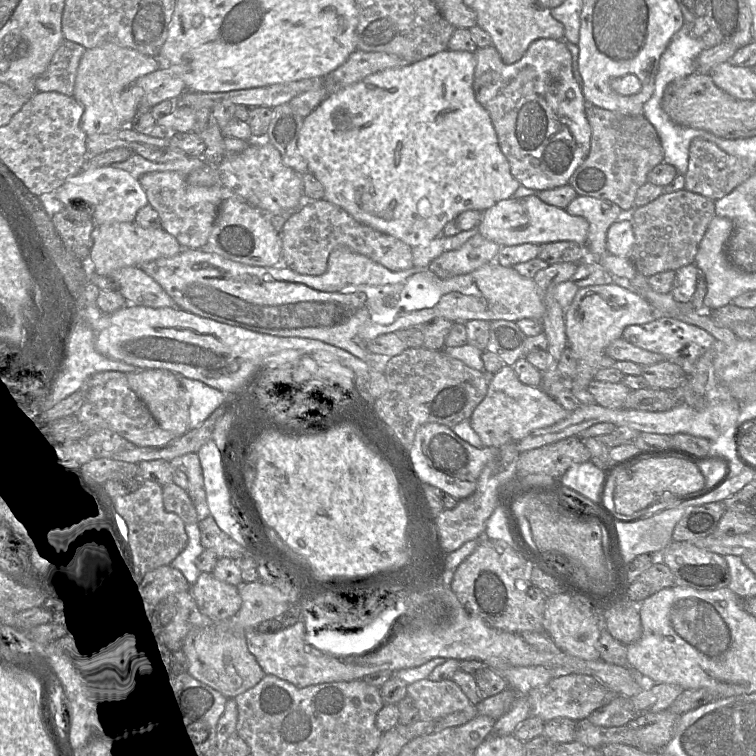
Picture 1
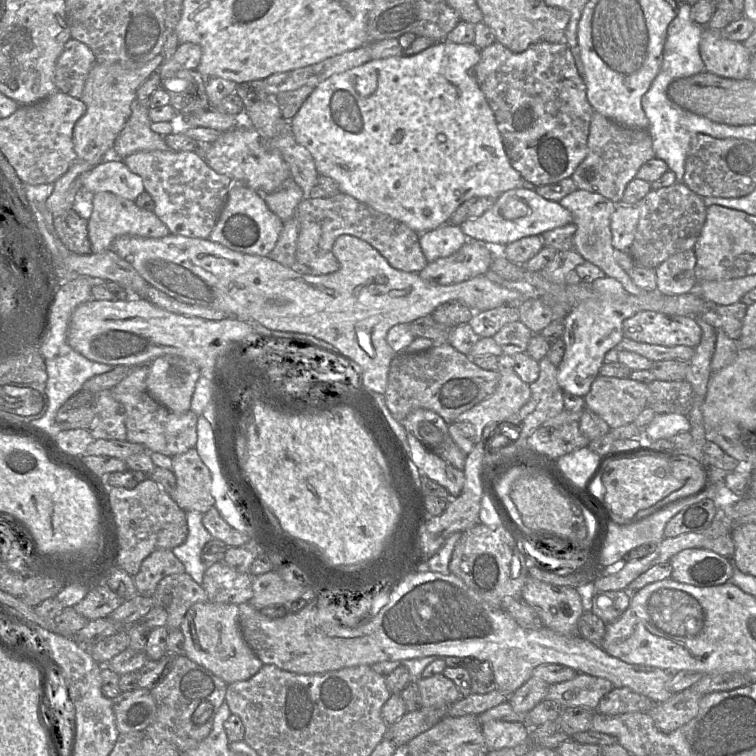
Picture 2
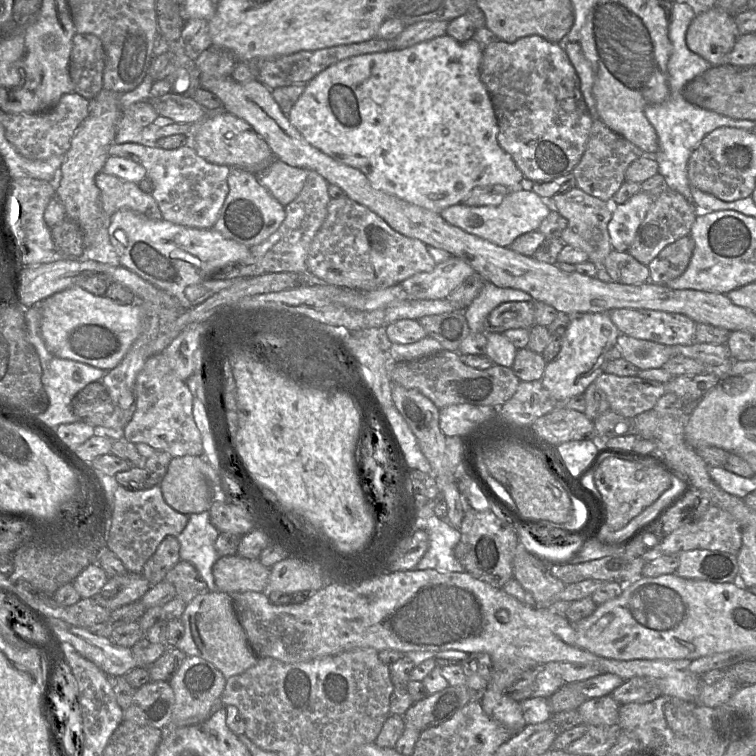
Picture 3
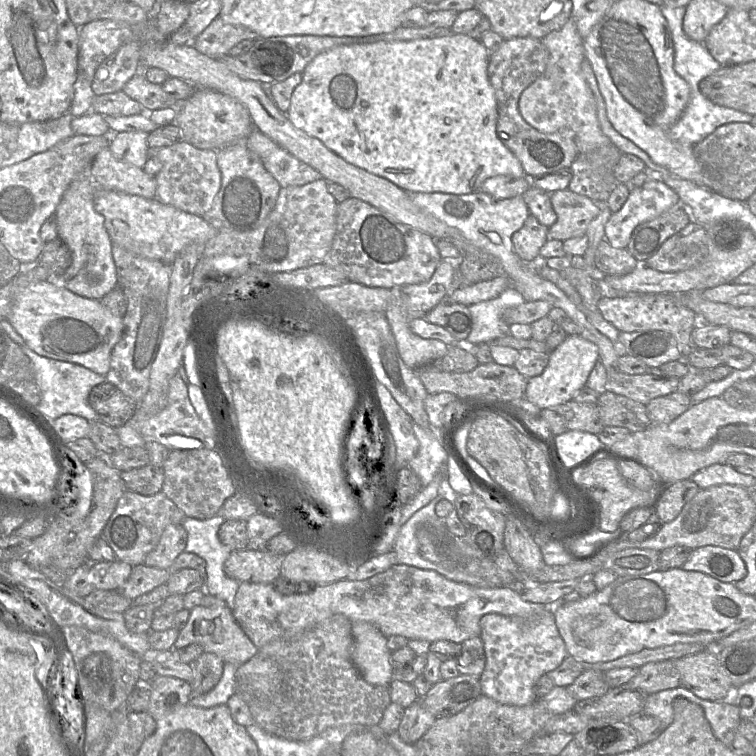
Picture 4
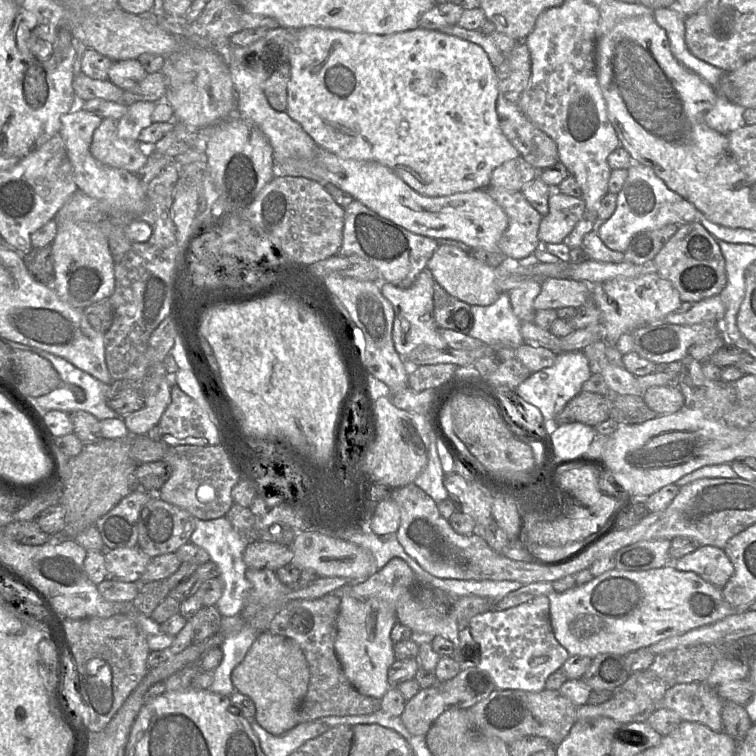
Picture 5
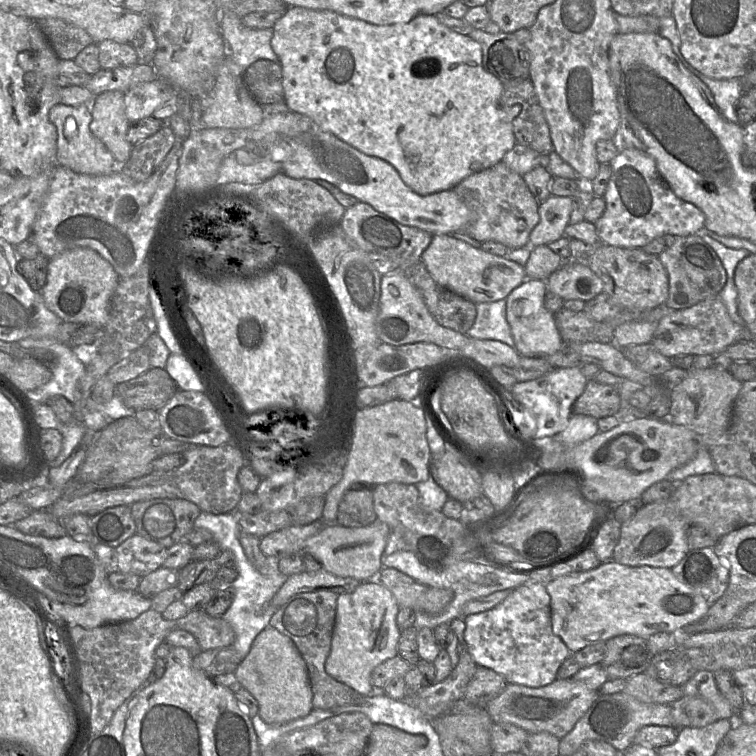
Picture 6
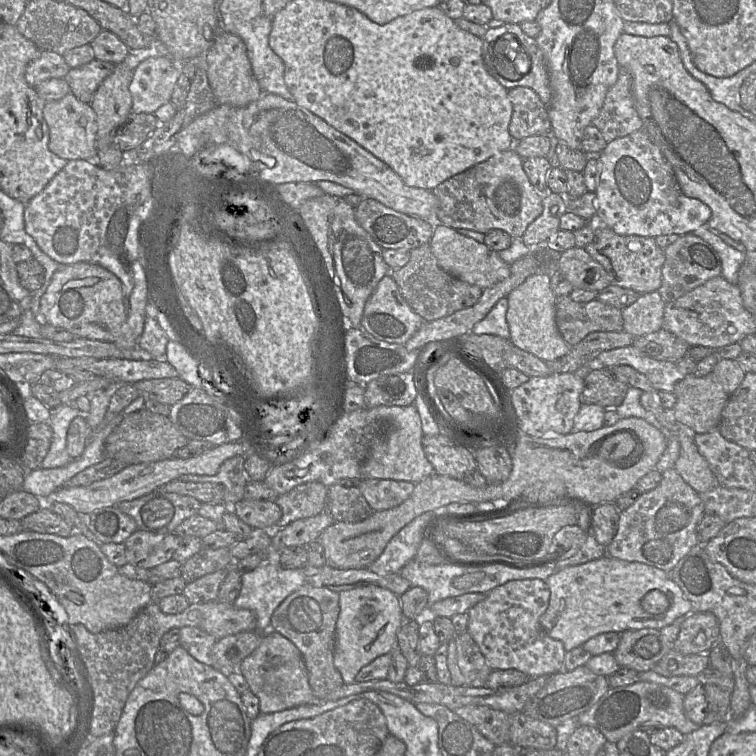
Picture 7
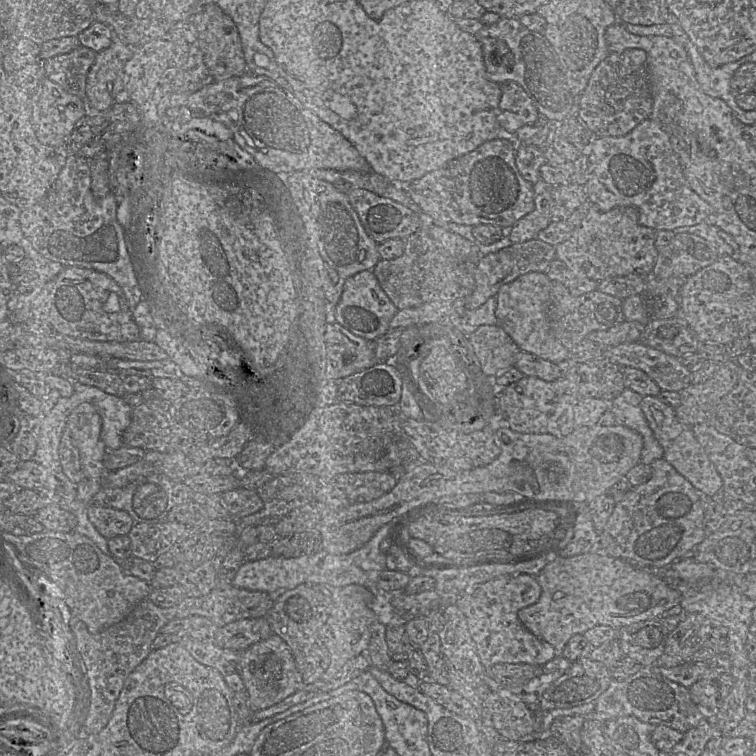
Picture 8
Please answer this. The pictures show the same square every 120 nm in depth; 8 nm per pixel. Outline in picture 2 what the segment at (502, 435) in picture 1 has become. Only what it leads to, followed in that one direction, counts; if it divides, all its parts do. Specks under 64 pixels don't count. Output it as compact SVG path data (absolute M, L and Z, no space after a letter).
M503 363L494 393L457 418L458 427L474 444L482 439L486 426L516 414L530 399L529 384L523 382L509 363Z

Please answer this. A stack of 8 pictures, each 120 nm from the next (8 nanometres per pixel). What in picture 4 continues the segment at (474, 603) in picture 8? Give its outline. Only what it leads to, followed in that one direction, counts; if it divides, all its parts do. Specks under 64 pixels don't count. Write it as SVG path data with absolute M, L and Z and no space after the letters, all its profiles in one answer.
M552 608L526 618L513 618L496 613L480 619L486 663L480 675L482 694L509 705L526 706L537 697L535 684L540 677L556 669L568 656L556 627Z

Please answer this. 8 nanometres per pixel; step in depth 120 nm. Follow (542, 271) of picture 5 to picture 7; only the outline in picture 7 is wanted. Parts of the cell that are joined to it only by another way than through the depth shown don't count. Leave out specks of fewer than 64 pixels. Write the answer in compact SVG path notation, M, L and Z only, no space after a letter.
M445 224L435 226L429 245L438 265L444 271L482 289L495 285L510 274L510 265L504 262L496 251L489 248L484 242L479 243Z

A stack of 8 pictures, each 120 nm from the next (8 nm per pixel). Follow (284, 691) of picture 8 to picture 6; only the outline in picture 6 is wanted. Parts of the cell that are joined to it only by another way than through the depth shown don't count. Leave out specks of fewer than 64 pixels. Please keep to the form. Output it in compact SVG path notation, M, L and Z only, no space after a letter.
M267 626L254 640L248 655L235 670L242 688L248 690L258 702L258 715L271 725L283 725L306 717L313 709L313 694L306 662L291 638L271 626Z

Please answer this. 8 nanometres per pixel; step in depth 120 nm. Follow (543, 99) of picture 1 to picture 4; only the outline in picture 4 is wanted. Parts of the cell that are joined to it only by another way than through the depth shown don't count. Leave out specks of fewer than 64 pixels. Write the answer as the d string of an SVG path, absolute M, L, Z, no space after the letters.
M529 36L504 40L497 49L489 54L488 76L495 92L498 111L497 134L518 158L529 178L537 178L568 168L579 155L572 131L540 132L522 118L518 109L521 93L543 75L548 57L549 53L542 40Z

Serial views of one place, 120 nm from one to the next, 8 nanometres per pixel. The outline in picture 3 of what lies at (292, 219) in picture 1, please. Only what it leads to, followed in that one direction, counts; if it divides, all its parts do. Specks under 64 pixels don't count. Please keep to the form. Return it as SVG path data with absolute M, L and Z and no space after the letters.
M346 195L329 202L327 216L310 244L307 257L308 272L315 277L335 286L366 291L400 284L417 273L432 271L436 265L424 242L397 232L370 208Z

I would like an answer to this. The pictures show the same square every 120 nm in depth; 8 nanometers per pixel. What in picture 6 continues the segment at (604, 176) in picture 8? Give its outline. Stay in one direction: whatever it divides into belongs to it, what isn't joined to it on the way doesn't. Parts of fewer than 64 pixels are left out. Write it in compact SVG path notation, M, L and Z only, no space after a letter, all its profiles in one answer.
M620 148L609 165L611 177L603 195L606 208L594 223L601 243L621 248L642 248L665 234L688 236L705 227L704 213L672 192L648 154L638 149Z

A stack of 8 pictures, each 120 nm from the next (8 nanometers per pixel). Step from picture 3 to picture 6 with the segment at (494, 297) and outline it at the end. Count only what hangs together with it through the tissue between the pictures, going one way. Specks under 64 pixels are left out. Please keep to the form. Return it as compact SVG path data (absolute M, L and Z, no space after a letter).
M506 300L477 303L476 319L467 336L482 340L497 340L514 347L511 329L506 320Z

